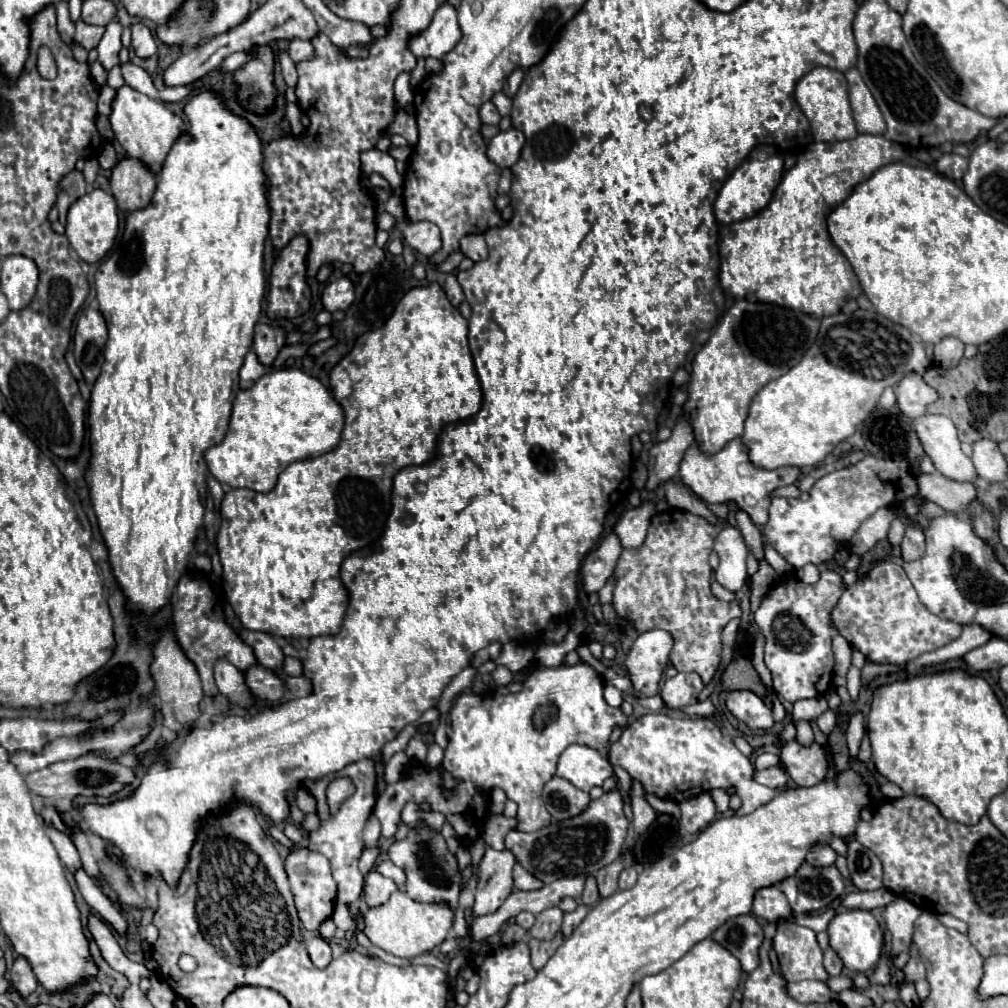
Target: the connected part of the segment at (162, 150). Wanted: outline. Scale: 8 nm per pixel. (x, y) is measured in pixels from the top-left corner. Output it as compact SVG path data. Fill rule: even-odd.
M122 85L120 89L116 89L116 97L112 101L110 123L112 123L114 135L116 135L118 143L124 147L124 151L134 159L144 161L152 171L160 169L172 143L178 139L180 133L186 131L186 125L178 115L168 111L160 101L150 99L148 95L142 95L128 85Z

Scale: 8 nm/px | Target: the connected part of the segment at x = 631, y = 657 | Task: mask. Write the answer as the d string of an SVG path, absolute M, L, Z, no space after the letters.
M652 629L638 635L624 661L634 687L634 699L654 697L658 693L658 681L668 663L672 643L672 635L662 629Z

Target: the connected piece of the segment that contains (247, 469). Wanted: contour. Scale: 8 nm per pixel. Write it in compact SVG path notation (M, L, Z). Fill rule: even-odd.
M272 369L260 377L250 389L240 389L234 399L228 433L222 443L210 447L204 453L208 471L224 485L248 487L260 493L268 493L278 479L278 473L300 459L318 457L334 449L344 429L344 411L334 401L332 393L314 377L300 369Z

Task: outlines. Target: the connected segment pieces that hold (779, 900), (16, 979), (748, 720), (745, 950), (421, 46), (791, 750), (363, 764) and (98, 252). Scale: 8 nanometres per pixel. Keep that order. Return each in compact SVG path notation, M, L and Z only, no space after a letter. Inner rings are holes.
M776 885L762 887L754 893L754 907L752 913L756 917L762 917L766 921L780 921L792 915L792 909L788 905L788 899Z
M16 957L14 965L10 969L10 983L22 997L28 997L38 987L38 981L24 957Z
M732 691L726 697L726 707L728 711L744 721L750 729L770 729L774 727L775 721L772 717L771 708L766 707L766 703L756 697L752 691Z
M738 915L728 919L720 929L712 933L712 939L740 961L742 971L750 973L756 969L758 947L764 939L764 933L752 915Z
M448 3L440 5L426 31L410 39L410 51L416 57L444 57L460 41L462 31L458 27L456 9Z
M788 741L782 747L782 765L786 773L798 787L812 787L826 777L828 761L824 757L824 749L812 743L810 747L802 747L796 741Z
M362 759L362 761L356 761L348 767L344 767L340 771L340 777L334 775L328 775L328 777L322 777L318 781L304 781L304 787L316 797L318 801L318 815L322 819L322 827L318 831L312 831L310 837L308 837L308 847L312 851L318 851L322 853L324 857L330 859L332 863L332 875L338 883L338 897L336 897L336 903L354 903L360 893L362 893L362 887L364 887L364 875L360 873L358 869L358 859L360 859L360 853L362 853L362 829L364 829L364 823L366 819L370 817L372 813L372 807L376 803L376 767L374 767L374 761L372 759ZM340 777L348 777L352 779L356 791L352 797L348 797L336 815L330 815L328 813L328 803L326 803L326 787L334 781L334 779L340 779Z
M92 189L84 197L80 197L68 211L66 221L66 237L78 257L86 263L100 261L114 245L118 233L118 215L116 215L116 199L102 189Z

